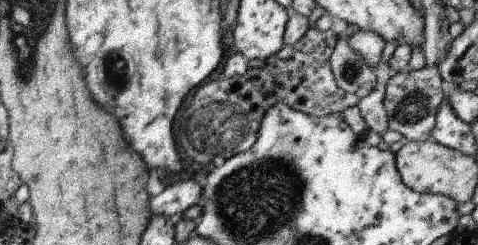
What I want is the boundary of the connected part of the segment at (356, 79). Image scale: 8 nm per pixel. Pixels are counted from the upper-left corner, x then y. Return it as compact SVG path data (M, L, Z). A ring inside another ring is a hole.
M347 26L343 32L337 35L329 62L335 84L342 91L360 99L373 90L375 73L367 66L361 56L355 54L355 51L347 44L346 38L353 31L359 30Z

